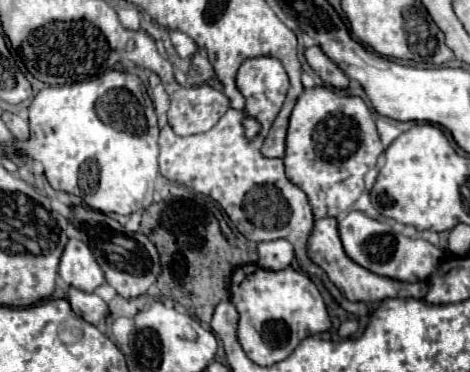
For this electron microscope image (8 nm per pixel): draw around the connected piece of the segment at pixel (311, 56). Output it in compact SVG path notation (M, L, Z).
M311 46L305 50L305 58L309 62L309 66L321 76L321 80L333 88L341 88L345 90L349 86L349 78L321 52L319 46Z

